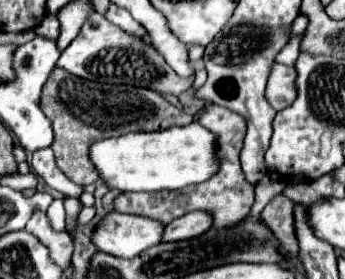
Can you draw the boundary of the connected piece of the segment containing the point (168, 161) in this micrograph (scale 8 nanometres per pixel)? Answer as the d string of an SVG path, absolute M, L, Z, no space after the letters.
M199 123L169 127L165 131L153 133L125 133L121 137L97 141L89 147L89 161L93 163L93 167L97 167L99 179L107 187L119 189L121 193L181 189L193 183L207 181L219 167L215 155L215 135Z

